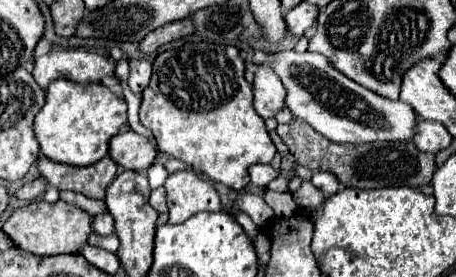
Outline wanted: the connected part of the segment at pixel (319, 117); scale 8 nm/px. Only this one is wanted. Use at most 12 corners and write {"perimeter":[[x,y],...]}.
{"perimeter":[[261,52],[285,106],[335,144],[411,140],[415,112],[315,52]]}

